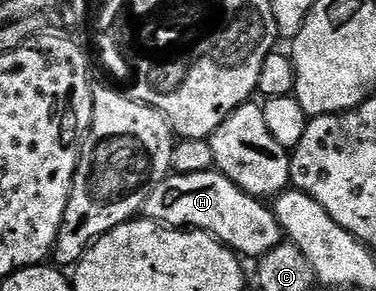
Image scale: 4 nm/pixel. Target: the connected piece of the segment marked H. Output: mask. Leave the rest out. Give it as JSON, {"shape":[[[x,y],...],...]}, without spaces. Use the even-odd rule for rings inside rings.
{"shape":[[[215,168],[193,174],[169,173],[162,184],[150,192],[142,214],[161,226],[203,230],[245,259],[260,259],[282,240],[273,207],[240,190],[238,184]]]}

